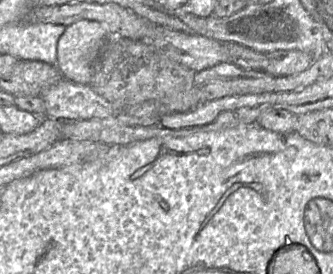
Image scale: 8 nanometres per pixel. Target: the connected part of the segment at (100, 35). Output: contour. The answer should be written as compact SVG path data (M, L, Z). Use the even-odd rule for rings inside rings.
M81 20L66 27L57 44L56 68L63 78L90 85L101 48L111 36L96 21Z

